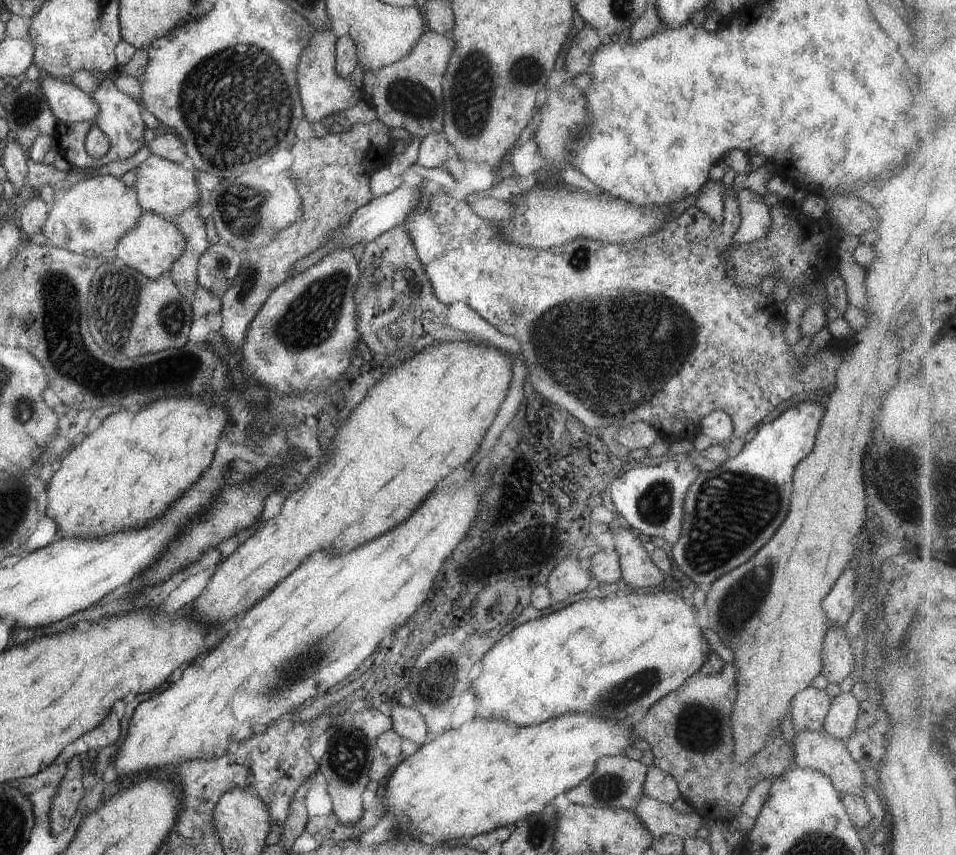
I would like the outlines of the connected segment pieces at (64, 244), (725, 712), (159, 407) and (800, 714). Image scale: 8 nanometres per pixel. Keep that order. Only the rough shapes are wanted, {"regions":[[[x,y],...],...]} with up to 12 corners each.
{"regions":[[[95,175],[57,189],[46,244],[103,256],[143,212],[136,190]],[[735,668],[695,672],[632,732],[703,820],[793,765],[778,728],[732,761]],[[225,410],[111,413],[51,475],[56,538],[140,529],[208,468]],[[812,685],[791,700],[794,732],[823,730],[830,707],[825,689]]]}

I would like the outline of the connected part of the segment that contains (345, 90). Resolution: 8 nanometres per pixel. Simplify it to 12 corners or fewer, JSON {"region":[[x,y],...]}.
{"region":[[331,28],[311,33],[296,66],[303,118],[364,100],[334,69]]}

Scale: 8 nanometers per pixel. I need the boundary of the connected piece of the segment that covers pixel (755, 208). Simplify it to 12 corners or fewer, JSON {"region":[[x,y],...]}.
{"region":[[747,188],[736,193],[740,225],[737,244],[761,238],[769,228],[769,209]]}

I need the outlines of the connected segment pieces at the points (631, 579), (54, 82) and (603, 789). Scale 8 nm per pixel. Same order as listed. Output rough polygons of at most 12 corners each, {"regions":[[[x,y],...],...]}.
{"regions":[[[627,529],[612,533],[620,578],[649,588],[665,573],[653,564],[641,538]],[[41,75],[61,123],[92,121],[98,104],[69,80]],[[602,756],[564,792],[578,805],[631,810],[647,766]]]}

